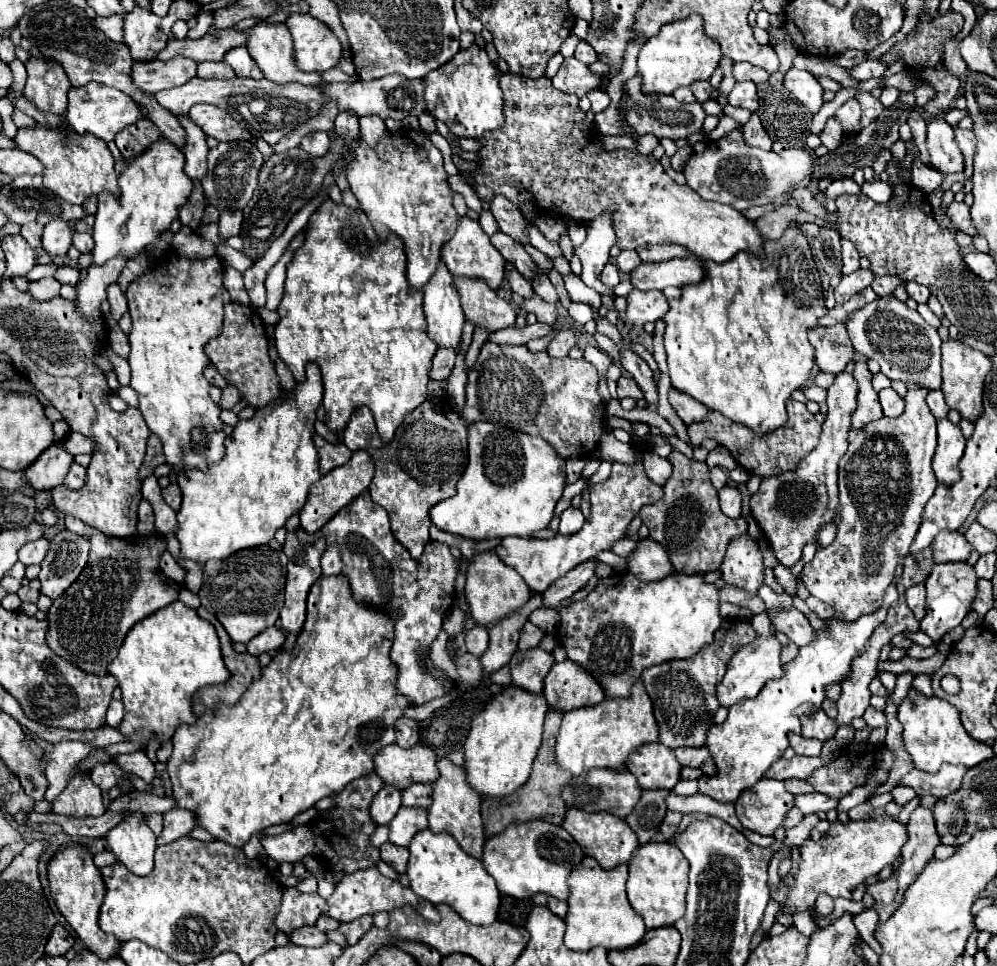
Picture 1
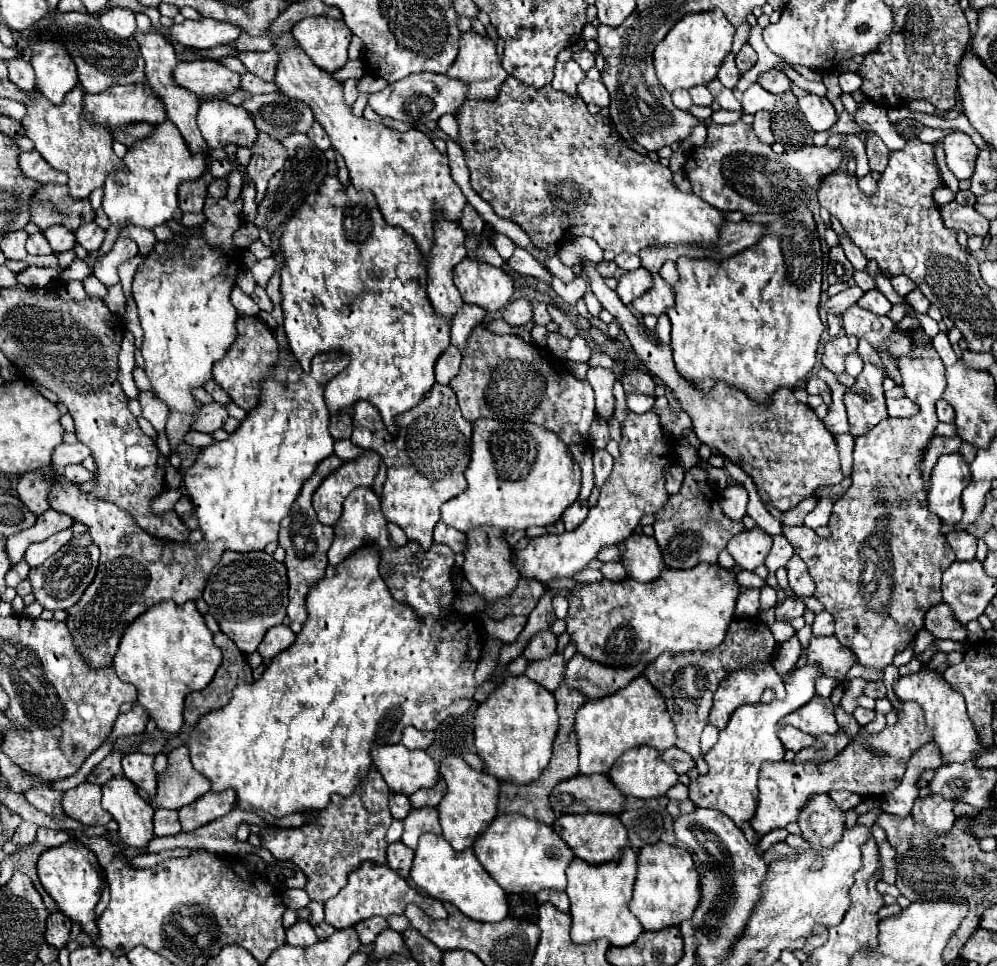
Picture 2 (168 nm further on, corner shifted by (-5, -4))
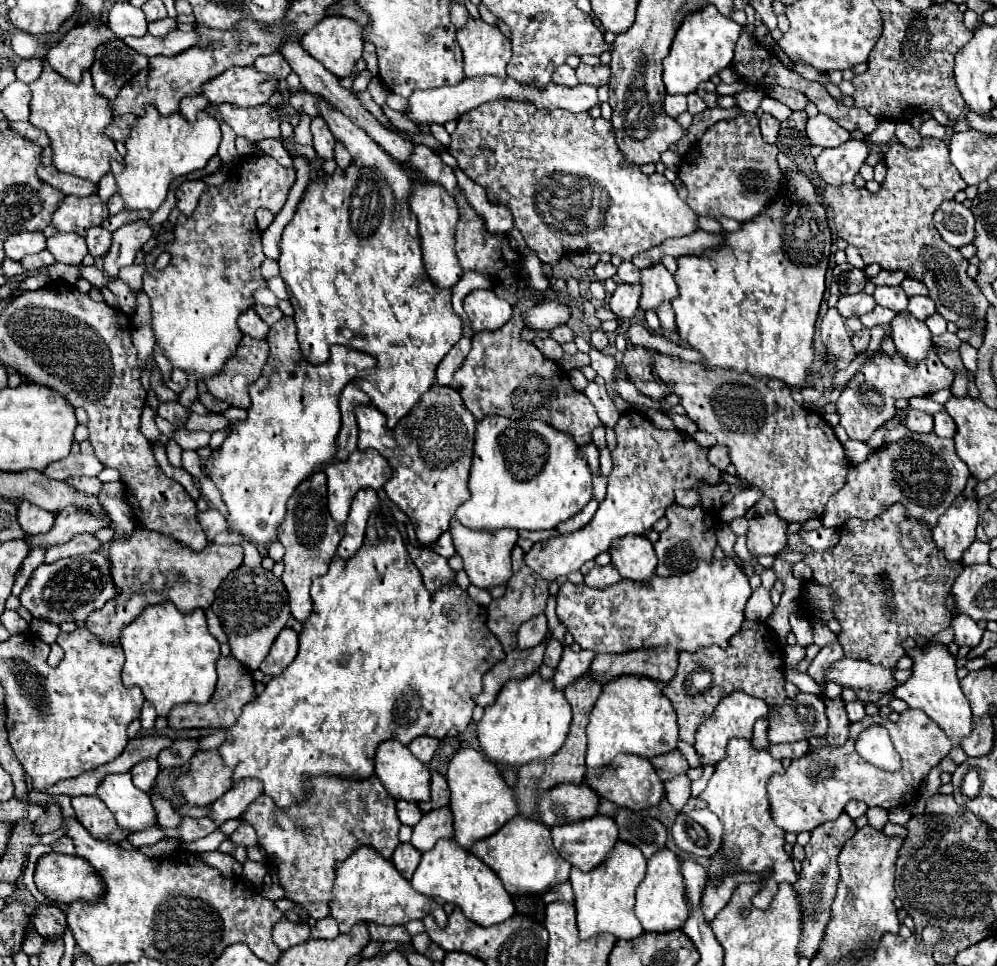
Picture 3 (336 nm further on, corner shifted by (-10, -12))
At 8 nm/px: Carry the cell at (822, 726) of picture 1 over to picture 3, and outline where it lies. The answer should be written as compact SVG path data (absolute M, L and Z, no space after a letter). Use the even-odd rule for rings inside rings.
M798 693L780 707L770 707L768 741L792 743L810 737L822 737L828 731L826 705L820 695Z

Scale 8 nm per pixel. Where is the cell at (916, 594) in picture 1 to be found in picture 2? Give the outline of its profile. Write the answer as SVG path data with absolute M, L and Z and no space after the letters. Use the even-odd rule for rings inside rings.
M939 603L937 607L931 607L931 611L925 613L925 629L931 631L937 639L963 641L967 635L965 625L953 619L953 613L945 603Z

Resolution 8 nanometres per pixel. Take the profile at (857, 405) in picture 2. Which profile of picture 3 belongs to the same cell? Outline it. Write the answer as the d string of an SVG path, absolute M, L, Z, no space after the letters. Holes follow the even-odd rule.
M934 347L920 363L916 363L916 369L908 367L908 363L904 363L904 357L898 351L892 355L878 351L868 357L858 369L858 373L848 381L846 389L836 401L836 413L840 415L840 425L846 429L850 439L868 441L882 423L896 415L896 399L924 397L940 389L950 389L952 381L954 373L942 363Z

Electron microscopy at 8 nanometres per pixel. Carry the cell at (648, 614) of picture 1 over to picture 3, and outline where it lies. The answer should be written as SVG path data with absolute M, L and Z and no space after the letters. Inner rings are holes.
M724 557L722 561L700 561L690 573L672 577L654 575L648 583L620 579L610 587L592 589L584 583L574 585L566 581L556 595L556 615L582 649L596 653L626 653L658 645L696 651L708 645L728 647L730 637L740 631L750 595L744 571L734 559Z

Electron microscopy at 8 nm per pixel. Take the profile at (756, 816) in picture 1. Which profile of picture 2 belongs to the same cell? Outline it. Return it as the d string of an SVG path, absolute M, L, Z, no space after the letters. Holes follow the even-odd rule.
M901 703L899 719L893 727L885 727L881 733L875 735L861 729L859 735L831 761L763 763L759 775L759 805L755 815L751 817L751 827L757 831L757 835L763 837L773 829L797 821L799 809L813 793L829 793L837 789L837 791L851 791L867 797L881 797L899 785L911 753L929 741L931 741L931 731L925 725L921 707L915 703Z

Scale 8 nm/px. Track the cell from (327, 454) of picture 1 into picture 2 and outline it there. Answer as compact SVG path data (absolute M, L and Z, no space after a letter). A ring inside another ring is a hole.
M329 455L327 459L323 459L317 465L315 475L303 485L299 497L297 497L297 505L293 505L293 511L283 519L281 523L281 531L279 531L279 545L285 547L287 557L285 557L285 567L287 567L287 575L289 575L289 607L287 607L287 617L291 621L297 623L305 623L307 621L307 609L305 609L305 599L309 589L315 585L315 581L319 581L325 575L327 569L327 551L333 543L333 533L329 533L329 529L325 525L321 525L315 517L315 511L311 507L311 495L315 493L315 489L319 487L319 483L333 473L335 469L339 469L343 465L343 461L337 455Z

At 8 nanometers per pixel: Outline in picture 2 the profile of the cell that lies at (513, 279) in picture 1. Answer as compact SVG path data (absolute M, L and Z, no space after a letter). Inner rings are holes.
M533 301L533 323L537 325L547 325L551 321L549 313L547 313L547 305L545 303L539 303L539 301Z

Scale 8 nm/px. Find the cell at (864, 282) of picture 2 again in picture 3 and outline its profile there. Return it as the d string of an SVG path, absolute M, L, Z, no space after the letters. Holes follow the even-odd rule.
M888 285L876 287L874 299L876 299L878 305L888 307L888 309L892 309L896 313L906 311L906 307L908 307L908 295L904 295L902 287L888 287Z

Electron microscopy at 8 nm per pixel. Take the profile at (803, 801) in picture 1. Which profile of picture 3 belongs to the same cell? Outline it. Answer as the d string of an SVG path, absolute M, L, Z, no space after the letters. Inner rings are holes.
M850 801L850 803L846 805L846 813L848 813L852 819L862 817L862 815L866 813L866 809L868 809L868 805L866 805L864 801Z

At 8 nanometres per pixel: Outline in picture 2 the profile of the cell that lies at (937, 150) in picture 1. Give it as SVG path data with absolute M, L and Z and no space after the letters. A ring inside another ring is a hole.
M955 131L943 139L943 149L947 167L953 171L953 175L957 179L969 179L973 175L975 157L979 151L971 137L961 131Z

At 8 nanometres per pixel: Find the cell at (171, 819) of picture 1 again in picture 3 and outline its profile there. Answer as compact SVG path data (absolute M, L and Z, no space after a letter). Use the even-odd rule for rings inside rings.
M240 779L240 783L234 783L232 789L212 803L210 819L218 825L228 819L238 819L260 793L260 783L256 779Z

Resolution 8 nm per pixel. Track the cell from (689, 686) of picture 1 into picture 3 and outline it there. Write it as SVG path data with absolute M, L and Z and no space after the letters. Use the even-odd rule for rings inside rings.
M744 621L740 633L736 633L726 649L716 645L698 649L696 653L682 651L676 677L664 689L664 695L670 699L680 727L680 739L694 743L696 727L712 715L722 697L728 697L734 691L744 691L752 697L766 701L768 705L782 705L786 699L784 691L784 671L782 671L782 645L776 633L766 621ZM706 671L710 679L700 679L698 673Z

